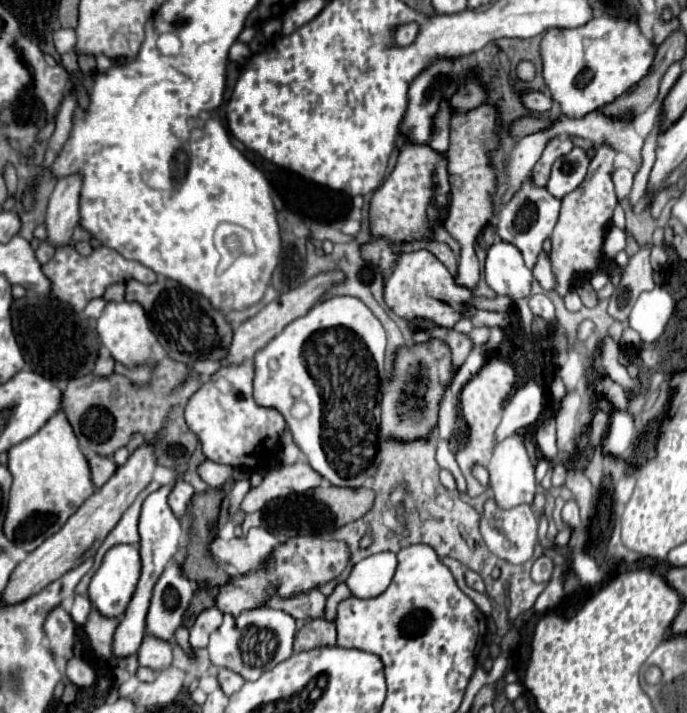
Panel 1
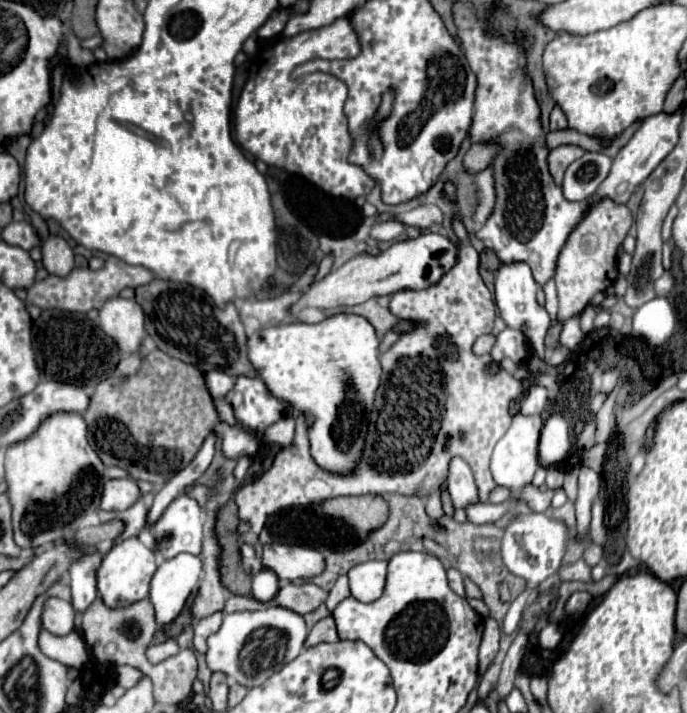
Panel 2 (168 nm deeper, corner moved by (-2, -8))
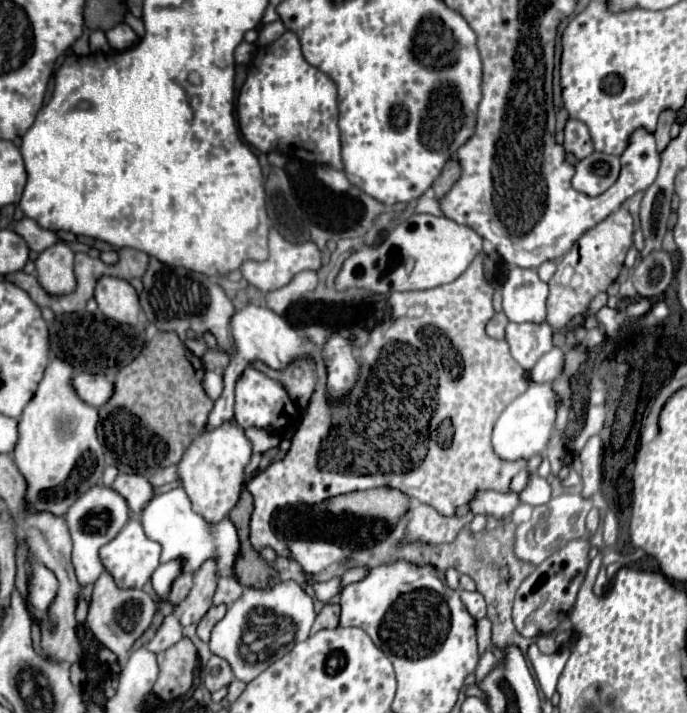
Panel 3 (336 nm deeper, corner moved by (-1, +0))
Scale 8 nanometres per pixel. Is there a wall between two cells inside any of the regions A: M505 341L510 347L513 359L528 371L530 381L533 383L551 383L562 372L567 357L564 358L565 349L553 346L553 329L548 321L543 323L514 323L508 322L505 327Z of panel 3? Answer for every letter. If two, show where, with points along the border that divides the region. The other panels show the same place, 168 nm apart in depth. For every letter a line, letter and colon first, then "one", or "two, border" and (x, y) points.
A: two, border (553, 347), (544, 353), (528, 371)

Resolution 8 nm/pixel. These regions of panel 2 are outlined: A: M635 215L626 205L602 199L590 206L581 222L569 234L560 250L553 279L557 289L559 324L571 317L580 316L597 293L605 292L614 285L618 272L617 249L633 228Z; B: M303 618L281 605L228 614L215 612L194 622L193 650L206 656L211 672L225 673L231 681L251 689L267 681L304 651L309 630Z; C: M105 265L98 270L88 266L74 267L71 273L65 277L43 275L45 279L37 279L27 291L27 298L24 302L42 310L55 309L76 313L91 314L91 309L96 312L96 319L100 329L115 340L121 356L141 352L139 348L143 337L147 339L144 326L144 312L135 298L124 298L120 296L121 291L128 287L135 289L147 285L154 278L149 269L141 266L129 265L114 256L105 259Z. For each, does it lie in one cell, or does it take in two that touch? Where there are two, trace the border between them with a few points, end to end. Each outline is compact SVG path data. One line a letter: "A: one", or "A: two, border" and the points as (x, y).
A: one
B: two, border (224, 614), (220, 626), (206, 640), (207, 649), (205, 654)
C: two, border (119, 296), (111, 296), (96, 312)

